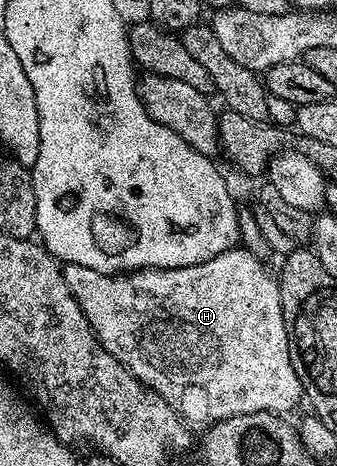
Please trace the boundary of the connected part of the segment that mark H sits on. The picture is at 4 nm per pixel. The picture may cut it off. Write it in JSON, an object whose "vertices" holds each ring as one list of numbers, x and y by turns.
{"vertices":[[240,246,227,250,207,262,199,262,195,266,182,268,143,268,124,274,110,274,99,270,87,270,87,266,65,264,63,271,67,286,72,290,75,302,79,302,79,310,87,318,93,328,97,340,117,359,139,383,160,394,177,413,182,421,190,425,208,426,220,420,231,418,235,414,251,414,252,412,284,413,284,408,293,408,297,399,302,399,301,383,295,374,295,366,291,366,289,353,289,335,285,329,283,306,281,305,281,286,276,275,269,273,270,265,264,260,255,258,255,254]]}

